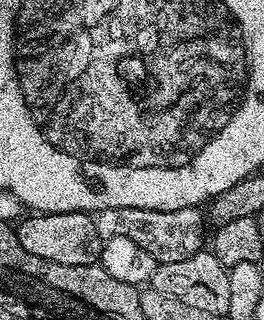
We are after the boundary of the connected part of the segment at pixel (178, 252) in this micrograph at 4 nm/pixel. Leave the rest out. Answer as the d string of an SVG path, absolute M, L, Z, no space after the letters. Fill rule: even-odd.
M195 206L178 208L177 210L151 210L150 208L106 208L95 211L96 228L100 239L126 236L126 240L134 240L134 244L150 252L156 263L186 260L200 250L205 249L206 214Z

